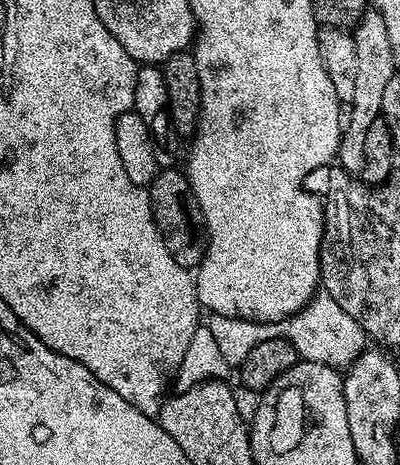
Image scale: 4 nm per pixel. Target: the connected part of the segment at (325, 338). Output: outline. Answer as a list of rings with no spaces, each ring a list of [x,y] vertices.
[[[323,290],[287,320],[256,322],[244,318],[211,315],[205,325],[217,341],[217,348],[221,351],[224,361],[230,366],[240,366],[244,358],[248,358],[252,346],[268,342],[268,338],[284,338],[295,348],[301,359],[327,364],[339,370],[349,369],[354,359],[368,348],[368,333],[363,330],[361,319],[351,309],[340,306]]]

